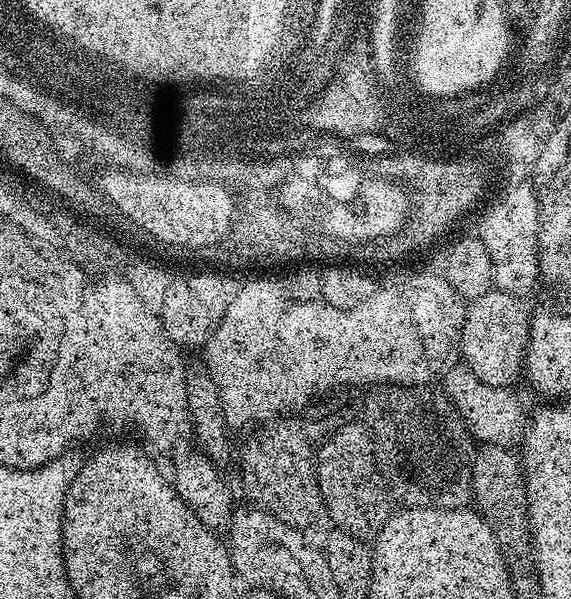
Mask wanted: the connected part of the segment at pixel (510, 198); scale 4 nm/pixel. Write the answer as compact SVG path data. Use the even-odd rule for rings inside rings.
M524 184L521 187L510 185L502 196L501 202L497 202L485 214L481 222L479 237L491 252L491 264L493 265L493 285L498 290L505 290L508 294L526 296L539 286L539 271L537 268L537 233L539 232L539 208L537 207L537 191L532 185Z

